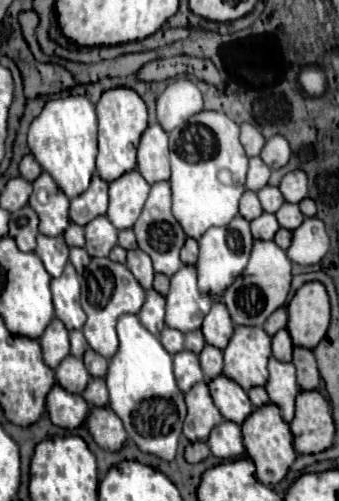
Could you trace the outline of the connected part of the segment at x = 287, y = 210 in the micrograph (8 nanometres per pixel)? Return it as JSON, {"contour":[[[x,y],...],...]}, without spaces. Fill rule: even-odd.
{"contour":[[[290,202],[282,204],[282,208],[276,212],[276,218],[278,218],[280,226],[286,230],[294,230],[304,222],[304,214],[300,212],[298,204],[290,204]]]}

